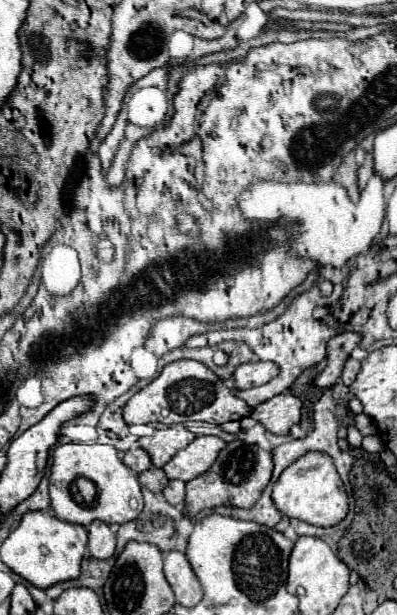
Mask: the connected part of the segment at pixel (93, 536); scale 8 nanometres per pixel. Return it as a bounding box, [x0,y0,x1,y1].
[88,521,116,559]

